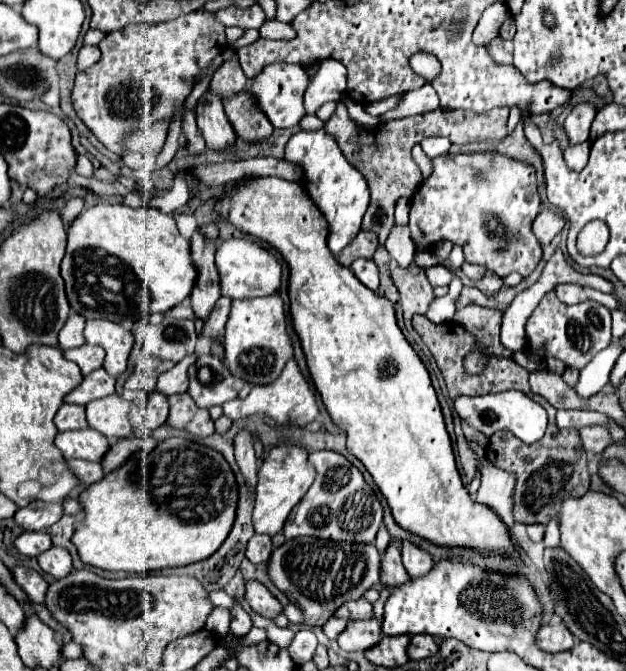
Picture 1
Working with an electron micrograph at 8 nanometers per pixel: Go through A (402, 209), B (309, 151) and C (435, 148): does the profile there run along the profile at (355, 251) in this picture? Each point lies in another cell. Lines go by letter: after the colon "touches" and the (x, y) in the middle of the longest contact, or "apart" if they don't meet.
A: apart
B: touches (350, 242)
C: apart

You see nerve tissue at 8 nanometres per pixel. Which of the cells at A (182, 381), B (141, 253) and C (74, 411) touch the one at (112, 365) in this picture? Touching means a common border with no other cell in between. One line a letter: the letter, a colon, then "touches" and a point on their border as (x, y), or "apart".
A: apart
B: touches (105, 318)
C: apart

